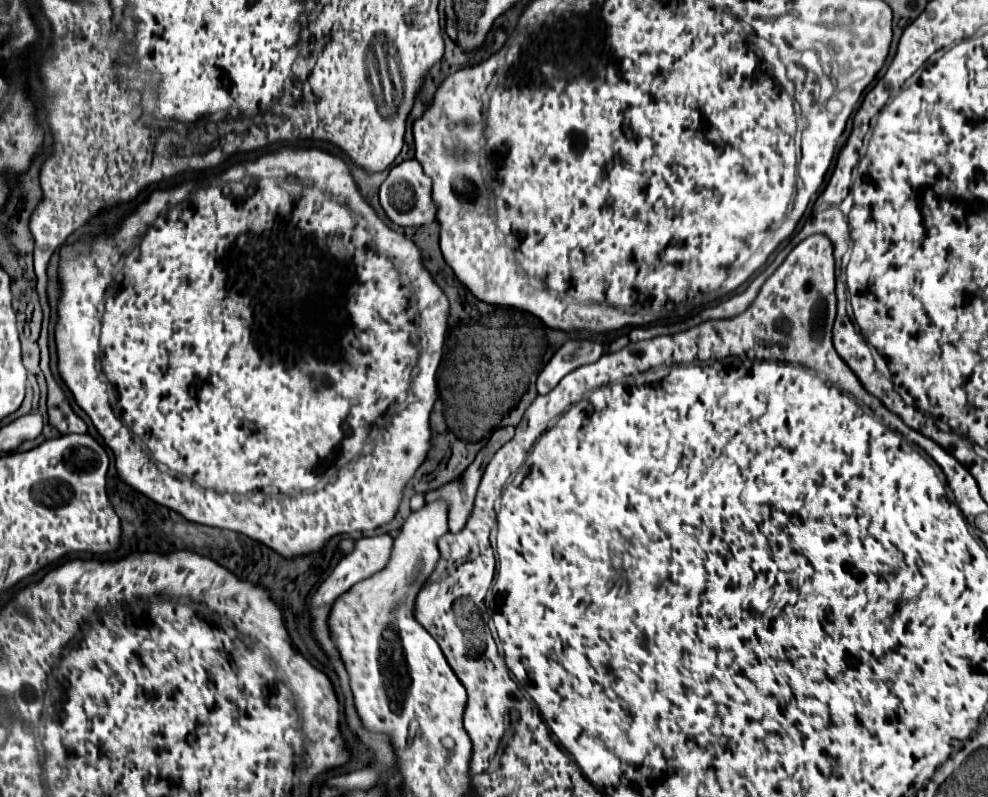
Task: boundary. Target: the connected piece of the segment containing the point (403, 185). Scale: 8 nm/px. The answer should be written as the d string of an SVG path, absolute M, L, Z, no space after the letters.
M404 160L402 164L394 166L388 174L388 178L382 182L380 186L380 204L386 212L386 216L406 228L406 226L424 226L436 220L436 206L432 202L430 196L430 180L426 178L426 174L422 172L422 166L416 160Z

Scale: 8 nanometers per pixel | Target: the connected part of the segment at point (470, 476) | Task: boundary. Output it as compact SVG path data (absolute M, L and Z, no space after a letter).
M504 426L504 428L494 430L488 444L476 454L474 462L462 472L462 476L458 480L452 480L452 482L424 494L426 502L446 500L450 532L460 532L462 526L466 524L466 520L474 508L476 488L478 488L478 482L482 478L486 464L492 460L492 456L498 452L498 448L502 448L512 436L514 436L514 426Z

